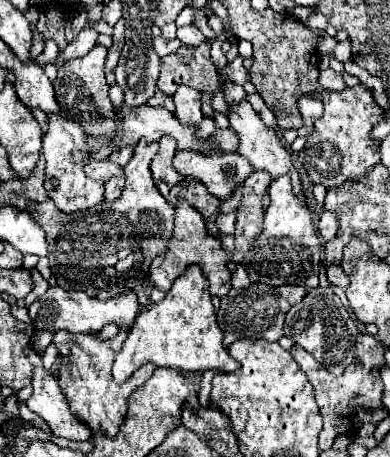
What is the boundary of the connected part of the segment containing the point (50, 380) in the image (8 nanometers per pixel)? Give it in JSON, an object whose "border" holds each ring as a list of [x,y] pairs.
{"border":[[[35,355],[31,363],[33,363],[33,395],[27,399],[27,407],[49,425],[53,435],[71,441],[87,441],[93,433],[69,411],[69,405],[59,389],[57,379],[43,369],[39,355]]]}

